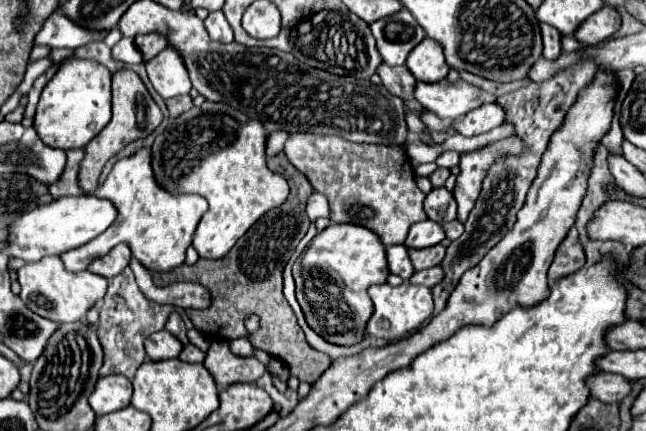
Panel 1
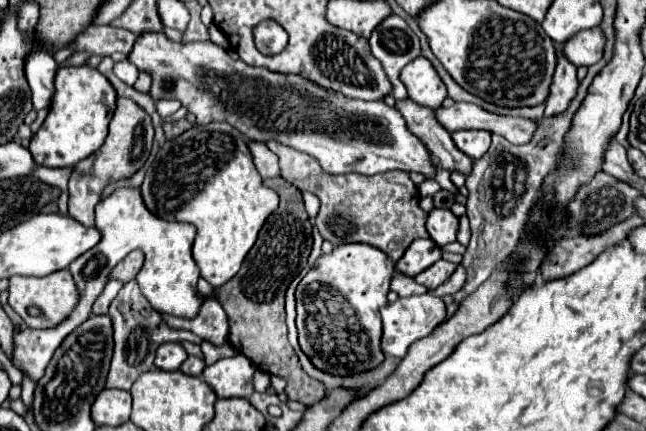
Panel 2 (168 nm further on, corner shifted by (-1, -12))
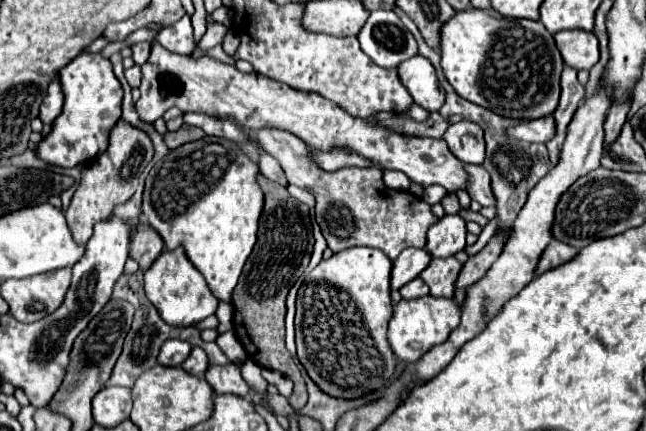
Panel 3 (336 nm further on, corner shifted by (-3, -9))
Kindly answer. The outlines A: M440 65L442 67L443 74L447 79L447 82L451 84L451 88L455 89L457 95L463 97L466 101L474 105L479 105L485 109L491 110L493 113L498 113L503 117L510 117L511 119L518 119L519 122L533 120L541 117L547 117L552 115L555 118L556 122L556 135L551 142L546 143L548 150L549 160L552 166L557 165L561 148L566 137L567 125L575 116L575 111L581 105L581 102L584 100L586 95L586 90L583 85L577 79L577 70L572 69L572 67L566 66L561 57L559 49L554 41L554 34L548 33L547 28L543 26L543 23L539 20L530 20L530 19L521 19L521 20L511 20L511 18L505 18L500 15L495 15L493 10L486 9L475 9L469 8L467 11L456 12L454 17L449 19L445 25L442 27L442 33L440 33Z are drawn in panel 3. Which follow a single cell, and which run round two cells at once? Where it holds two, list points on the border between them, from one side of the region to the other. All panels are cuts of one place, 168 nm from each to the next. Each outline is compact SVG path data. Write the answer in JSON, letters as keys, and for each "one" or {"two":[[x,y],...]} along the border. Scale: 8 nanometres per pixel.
{"A":{"two":[[565,65],[559,77],[560,95],[558,104],[552,114]]}}

